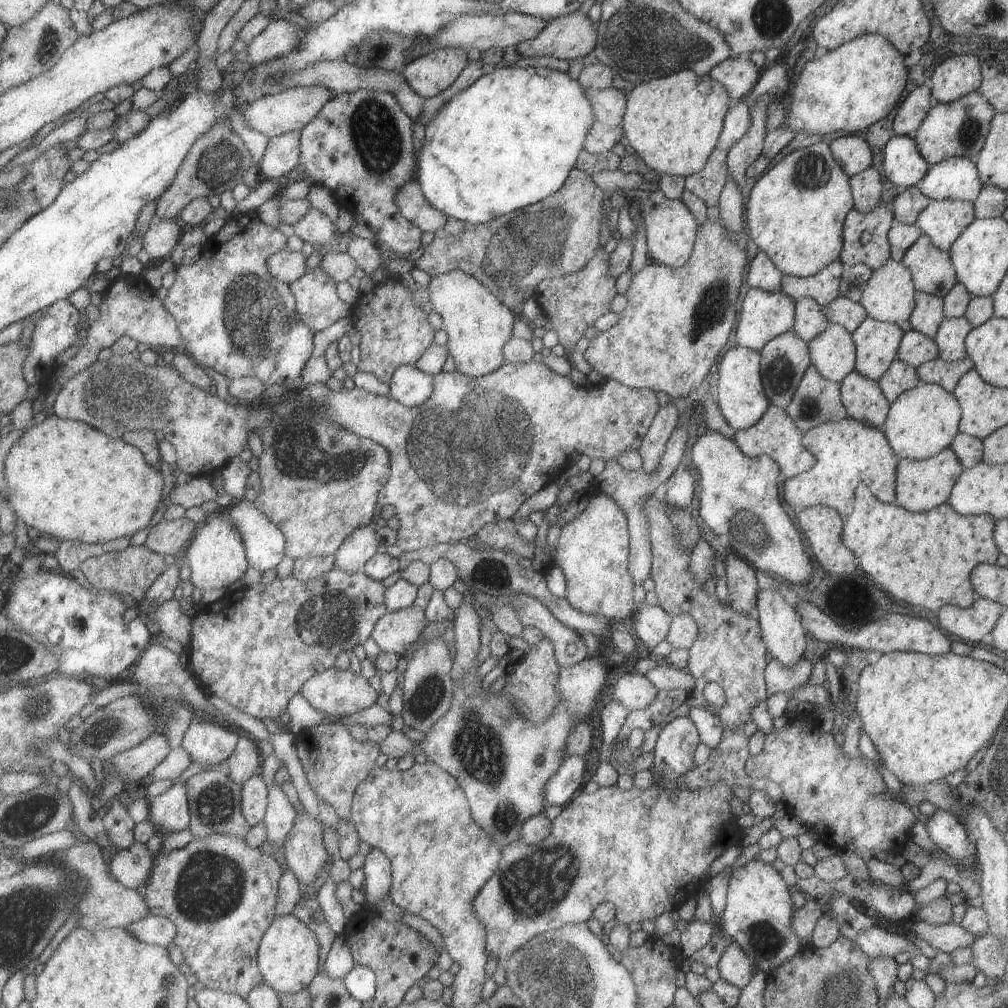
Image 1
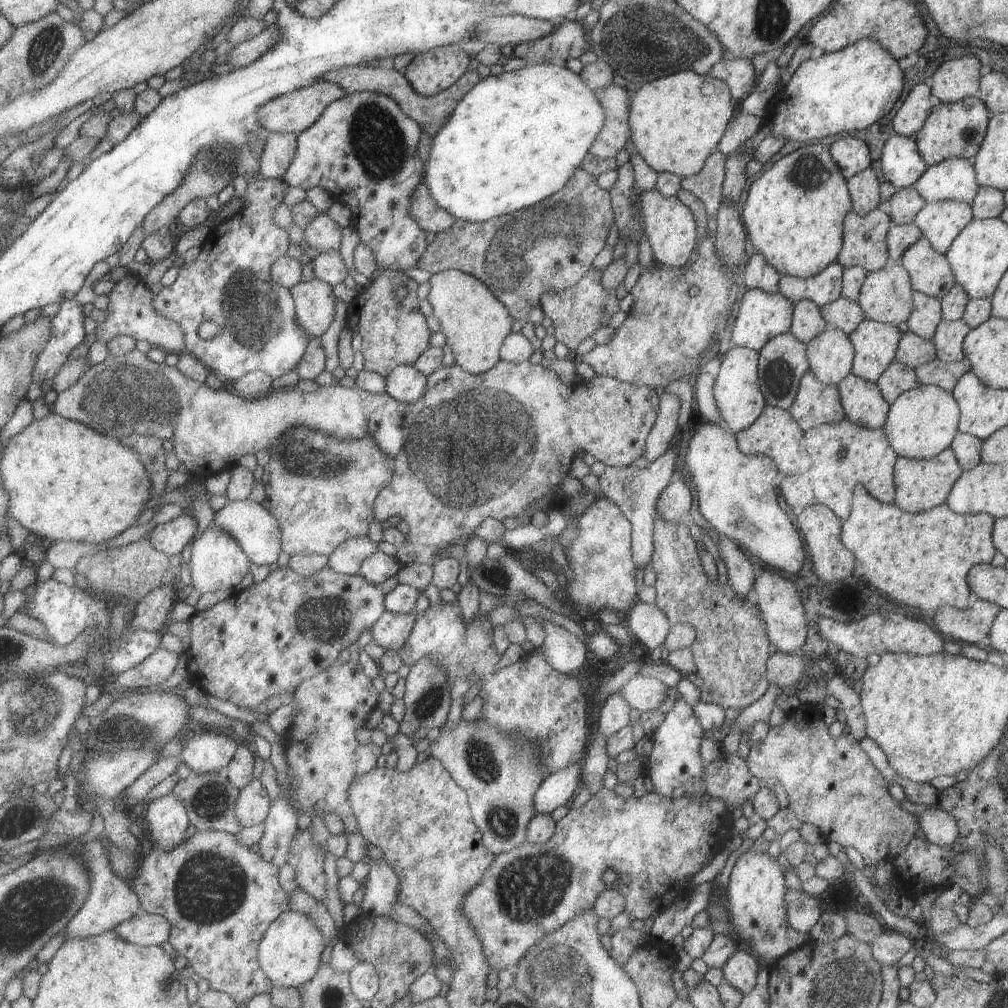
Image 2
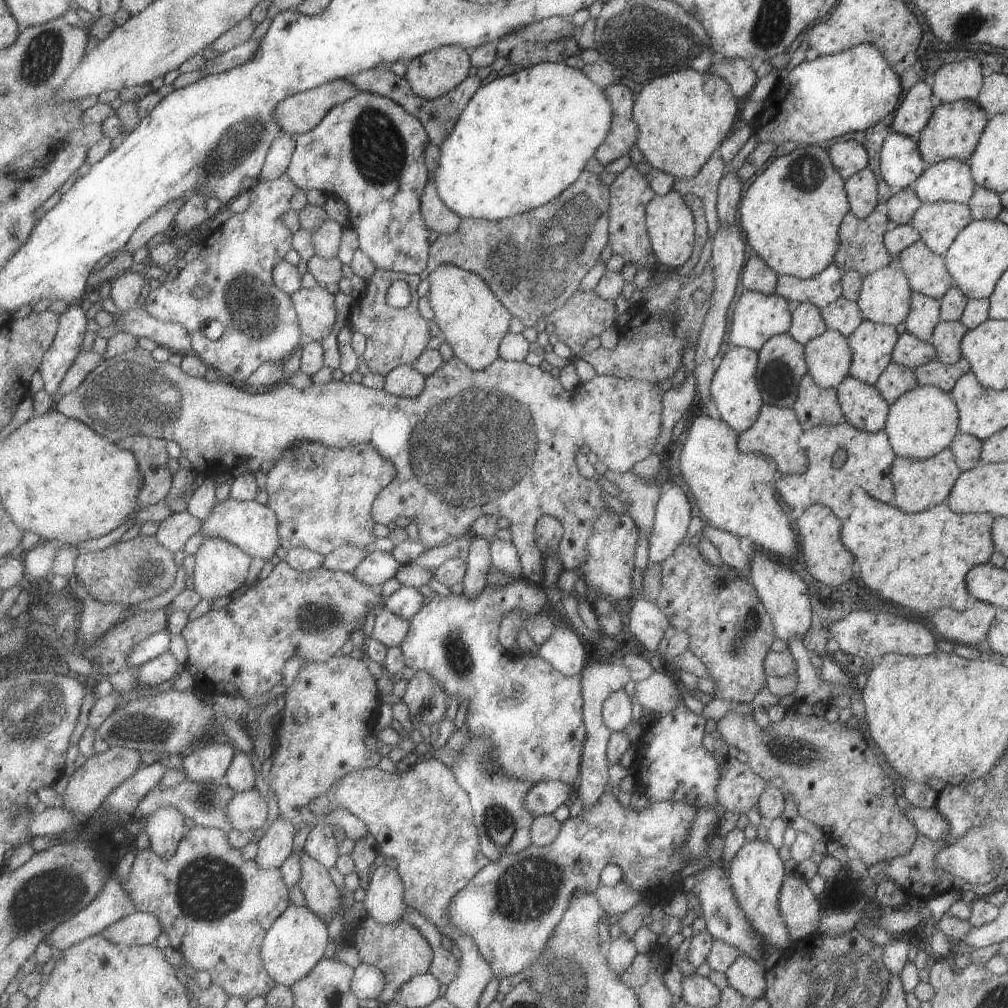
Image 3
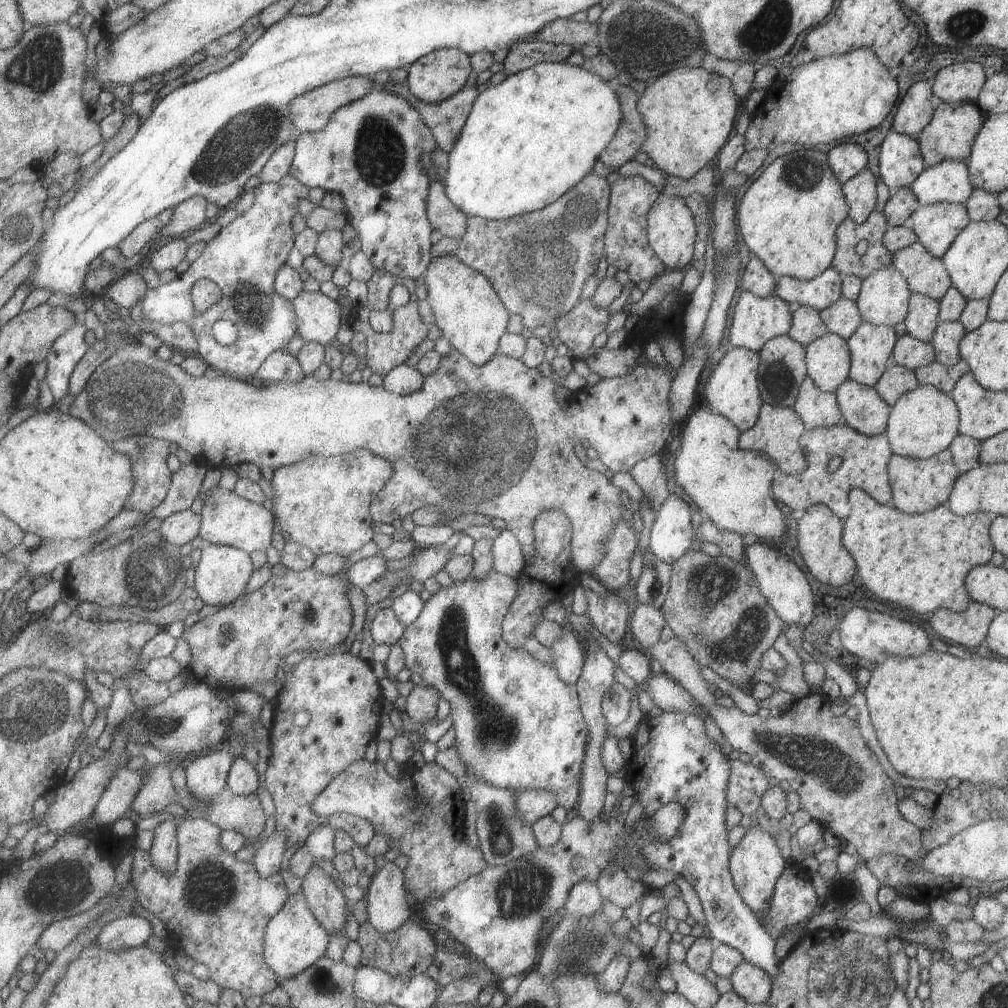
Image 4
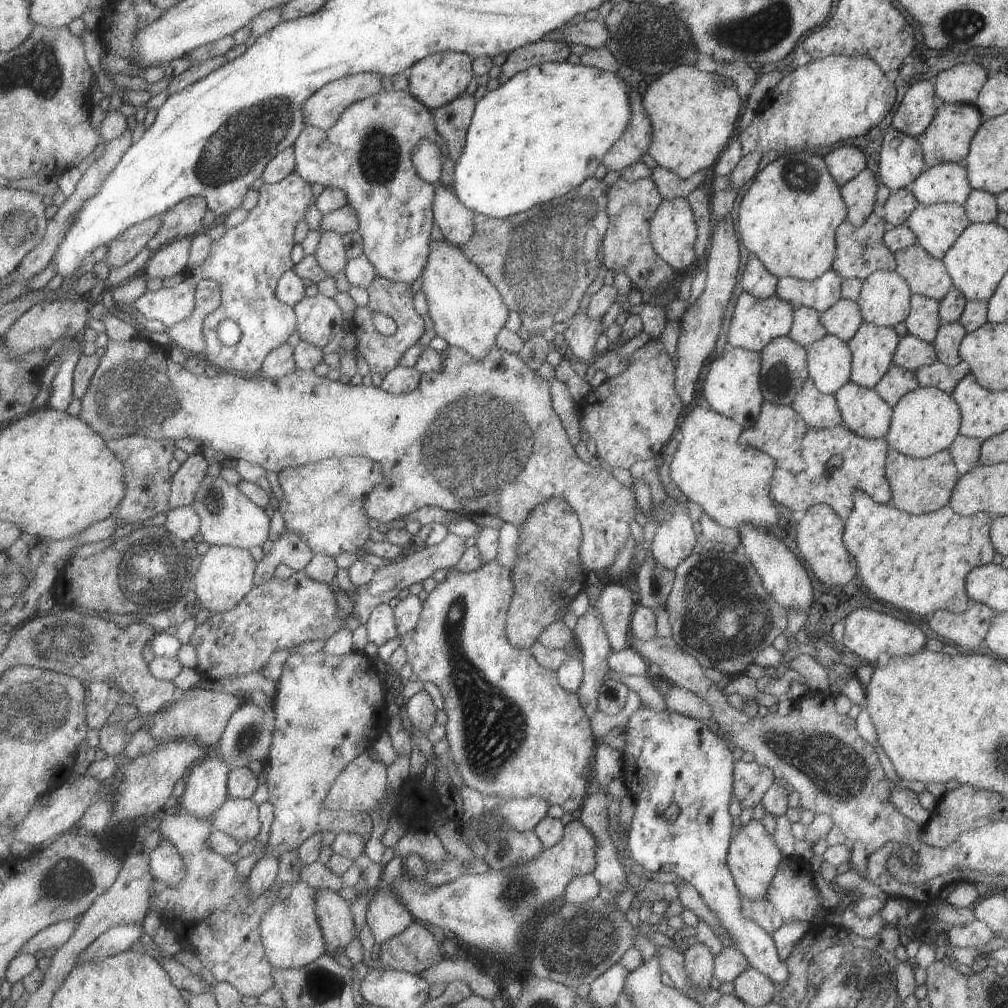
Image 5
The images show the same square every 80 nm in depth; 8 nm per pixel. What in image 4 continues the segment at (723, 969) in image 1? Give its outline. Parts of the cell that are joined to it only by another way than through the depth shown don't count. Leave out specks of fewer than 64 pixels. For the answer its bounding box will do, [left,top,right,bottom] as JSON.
[728,961,771,1005]

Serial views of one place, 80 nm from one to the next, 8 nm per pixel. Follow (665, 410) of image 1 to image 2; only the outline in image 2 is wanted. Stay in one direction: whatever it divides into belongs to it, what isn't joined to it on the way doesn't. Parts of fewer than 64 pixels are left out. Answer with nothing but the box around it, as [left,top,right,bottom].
[642,392,679,462]

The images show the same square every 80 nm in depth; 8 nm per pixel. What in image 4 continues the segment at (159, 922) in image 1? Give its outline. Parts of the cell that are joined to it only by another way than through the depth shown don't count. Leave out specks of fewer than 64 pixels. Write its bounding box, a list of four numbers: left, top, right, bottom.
[95,913,151,951]

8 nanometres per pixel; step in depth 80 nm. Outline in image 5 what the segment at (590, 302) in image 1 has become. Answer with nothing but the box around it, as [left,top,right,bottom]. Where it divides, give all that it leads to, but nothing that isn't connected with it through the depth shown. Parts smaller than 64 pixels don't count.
[562,310,602,366]

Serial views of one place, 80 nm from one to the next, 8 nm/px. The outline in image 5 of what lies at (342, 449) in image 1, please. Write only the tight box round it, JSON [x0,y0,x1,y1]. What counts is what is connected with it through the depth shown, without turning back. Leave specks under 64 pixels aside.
[277,456,384,556]

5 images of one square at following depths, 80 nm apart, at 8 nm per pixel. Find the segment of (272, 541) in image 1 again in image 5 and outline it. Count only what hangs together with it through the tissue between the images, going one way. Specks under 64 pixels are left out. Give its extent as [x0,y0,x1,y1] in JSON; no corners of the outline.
[192,475,271,549]

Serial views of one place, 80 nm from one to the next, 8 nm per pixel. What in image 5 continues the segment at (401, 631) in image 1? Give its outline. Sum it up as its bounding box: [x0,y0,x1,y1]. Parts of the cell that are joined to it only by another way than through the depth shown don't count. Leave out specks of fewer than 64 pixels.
[367,603,399,647]

